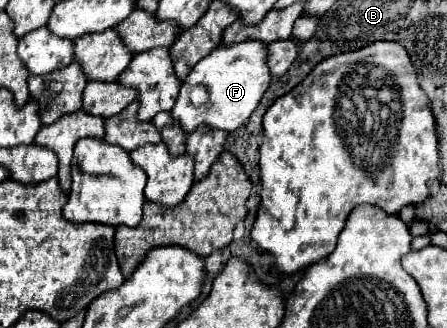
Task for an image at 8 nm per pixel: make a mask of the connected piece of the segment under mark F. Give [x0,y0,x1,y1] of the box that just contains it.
[171,41,271,135]

